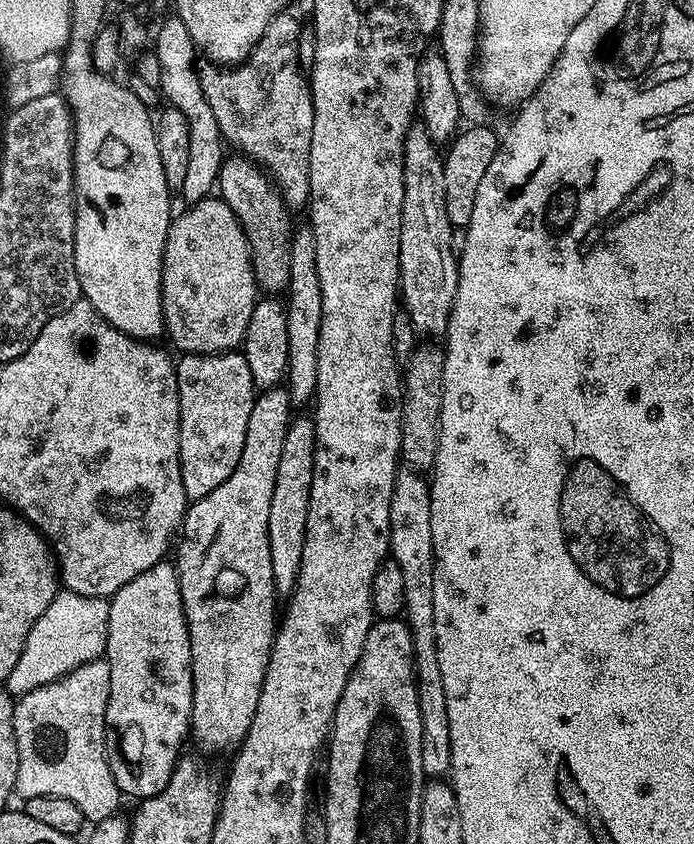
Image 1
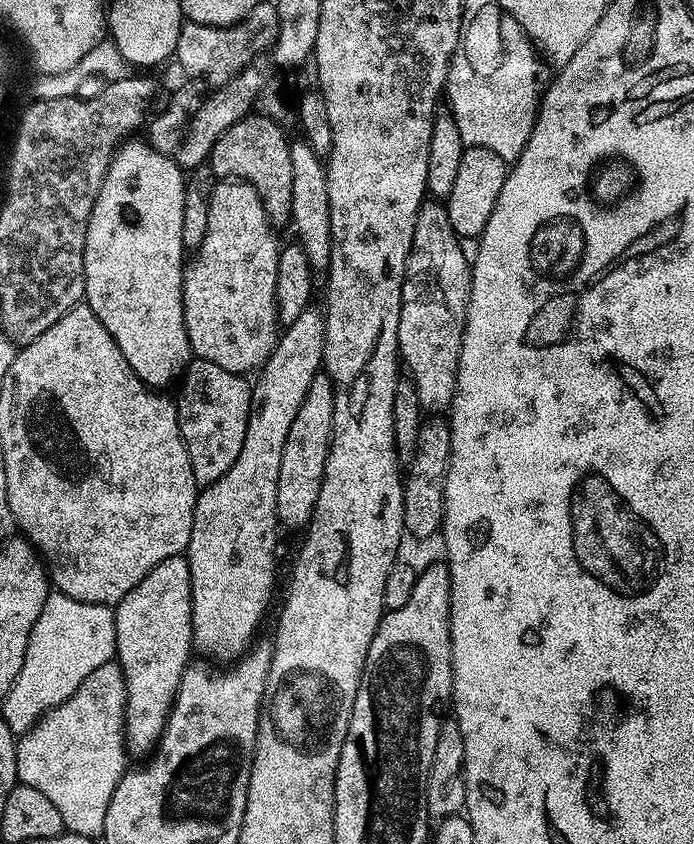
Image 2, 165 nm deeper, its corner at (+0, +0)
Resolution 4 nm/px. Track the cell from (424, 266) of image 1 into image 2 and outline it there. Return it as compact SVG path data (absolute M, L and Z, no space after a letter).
M435 198L425 199L424 204L418 210L418 218L414 222L414 242L406 262L406 274L402 286L402 306L398 314L398 346L400 347L400 360L406 369L406 376L412 380L415 390L418 392L418 400L421 402L423 411L428 414L444 414L451 409L452 400L456 397L456 375L458 374L458 358L462 350L462 338L464 337L464 323L466 322L466 310L468 300L472 297L472 264L462 254L460 237L456 235L454 226L450 226L447 207Z

